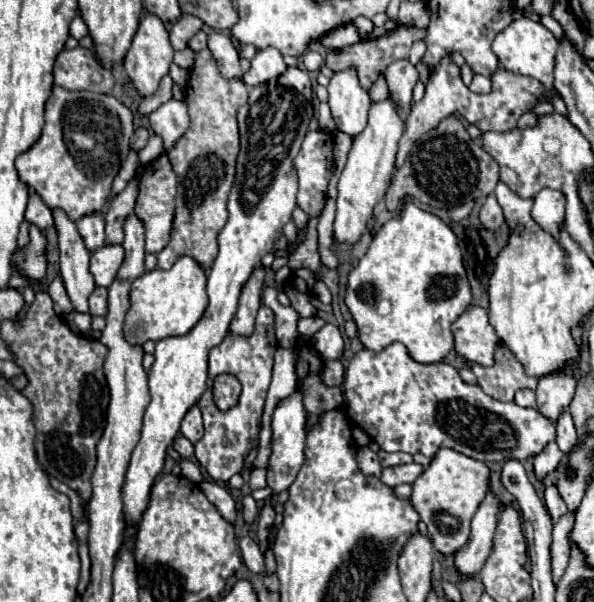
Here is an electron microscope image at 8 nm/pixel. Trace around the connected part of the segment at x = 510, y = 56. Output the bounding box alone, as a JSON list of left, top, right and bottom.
[492,16,558,88]

